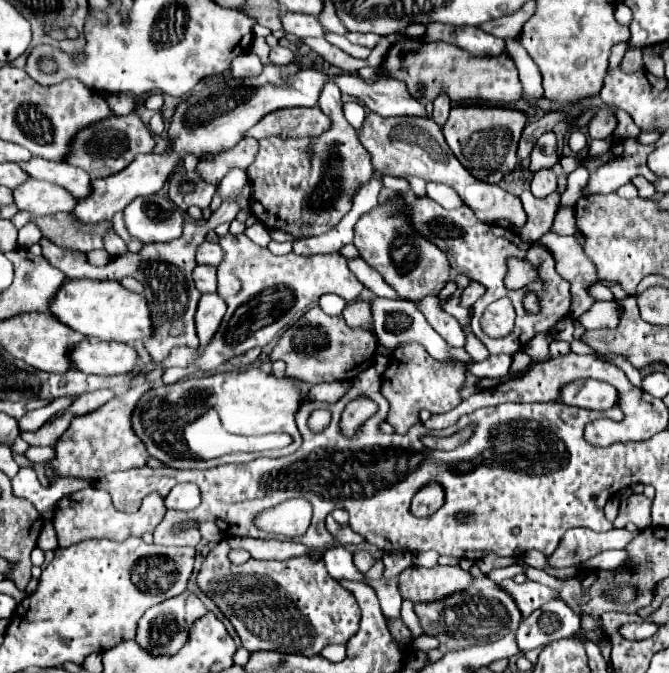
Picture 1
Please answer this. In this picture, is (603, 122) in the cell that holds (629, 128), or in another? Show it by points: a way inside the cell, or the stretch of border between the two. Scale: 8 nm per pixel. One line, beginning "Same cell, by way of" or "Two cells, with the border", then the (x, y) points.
Two cells, with the border (613, 112), (615, 113), (615, 118), (617, 121), (613, 137)

